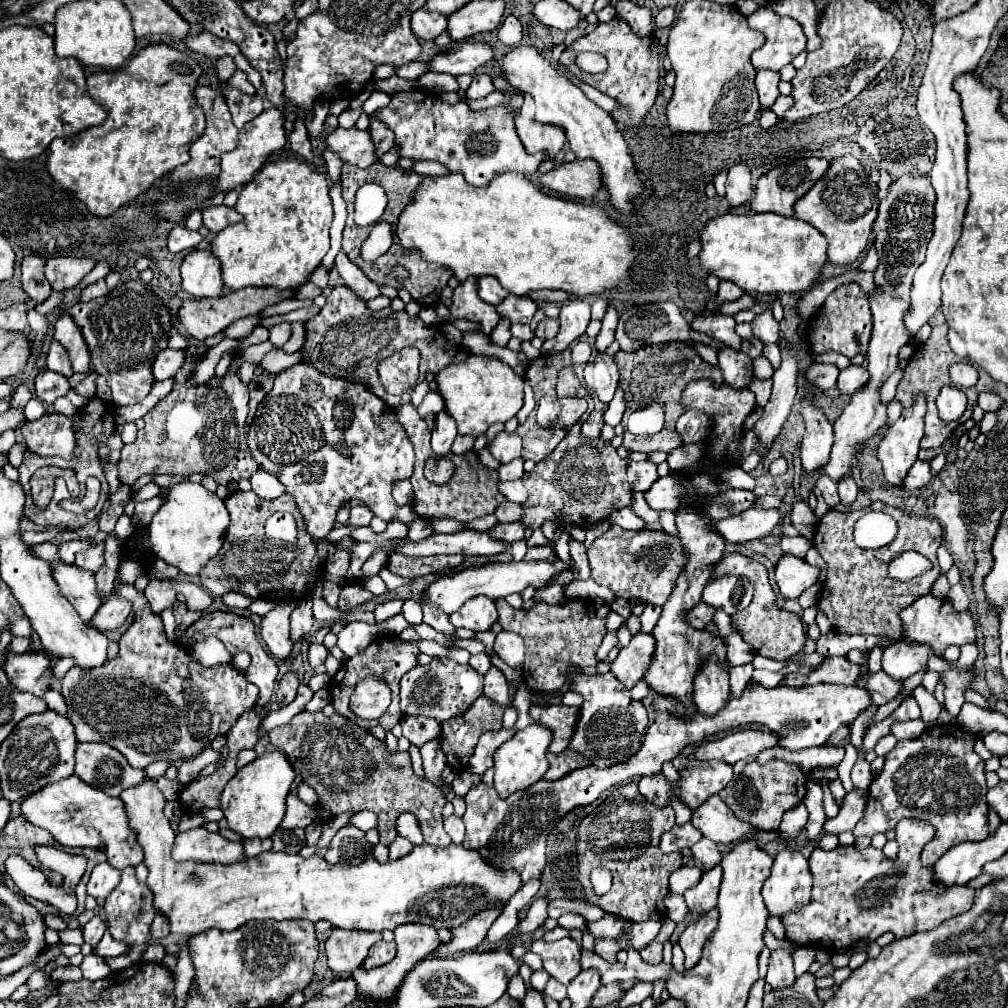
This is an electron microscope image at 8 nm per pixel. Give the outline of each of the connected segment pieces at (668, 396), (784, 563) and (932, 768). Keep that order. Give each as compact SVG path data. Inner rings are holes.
M672 342L672 344L658 344L658 346L644 346L636 352L618 352L616 356L616 364L620 368L620 386L624 388L626 392L626 400L628 400L628 410L624 414L624 422L622 426L626 426L626 418L630 416L632 408L634 408L634 402L644 408L652 402L662 402L664 408L666 408L666 426L660 434L654 434L654 436L634 436L630 432L624 432L624 448L628 448L630 452L656 452L656 450L664 450L664 452L670 452L678 446L682 446L682 438L680 434L676 432L676 420L678 416L682 416L684 408L680 404L680 398L682 398L682 392L686 388L688 382L694 382L694 380L712 380L712 384L720 386L722 382L722 374L718 368L712 368L710 364L706 364L700 354L690 348L690 346L684 346L682 342Z
M786 554L776 566L776 584L784 598L798 598L806 588L818 582L818 568L810 566L806 560Z
M934 726L916 740L898 740L896 748L886 754L882 772L874 778L868 788L868 802L864 818L856 824L854 836L874 836L894 828L902 818L918 818L936 826L936 840L928 844L922 854L924 864L934 864L948 848L966 840L986 840L988 832L988 802L986 802L986 780L984 760L974 752L976 736L960 726Z

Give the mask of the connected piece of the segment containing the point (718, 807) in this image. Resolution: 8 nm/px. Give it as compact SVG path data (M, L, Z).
M716 794L708 804L702 804L696 814L692 814L692 824L710 840L718 844L734 844L754 838L758 832L752 824L738 820L732 810Z

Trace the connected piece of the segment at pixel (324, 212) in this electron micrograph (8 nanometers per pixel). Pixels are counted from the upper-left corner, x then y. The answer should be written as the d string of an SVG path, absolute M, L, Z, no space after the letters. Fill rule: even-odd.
M274 160L268 162L250 184L246 184L236 202L236 212L242 214L238 224L224 228L212 240L212 252L222 262L222 278L230 290L246 286L274 286L274 288L298 288L320 266L324 254L330 248L330 224L334 218L332 200L328 196L328 180L316 168L300 160Z

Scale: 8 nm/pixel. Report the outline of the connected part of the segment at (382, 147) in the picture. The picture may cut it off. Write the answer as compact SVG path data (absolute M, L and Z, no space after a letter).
M370 116L370 134L372 134L372 140L376 144L376 154L378 156L382 156L384 152L388 152L394 146L392 130L388 130L384 126L384 122L380 122L378 118L372 118L372 116Z

